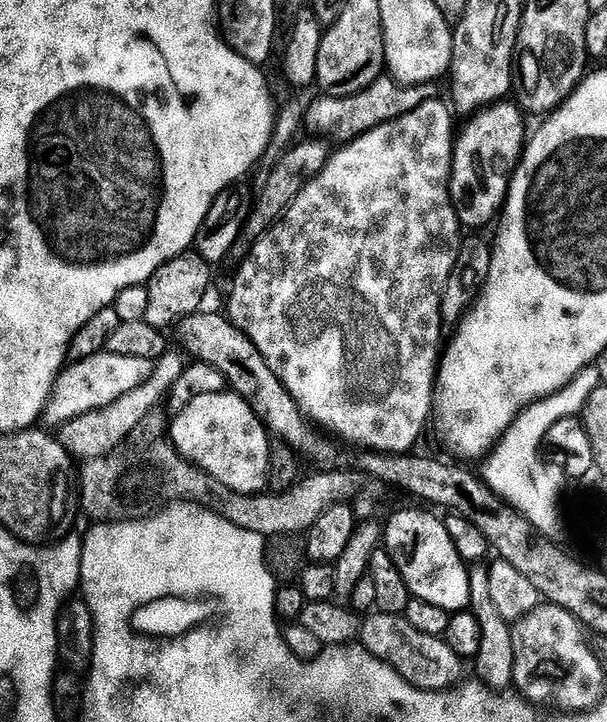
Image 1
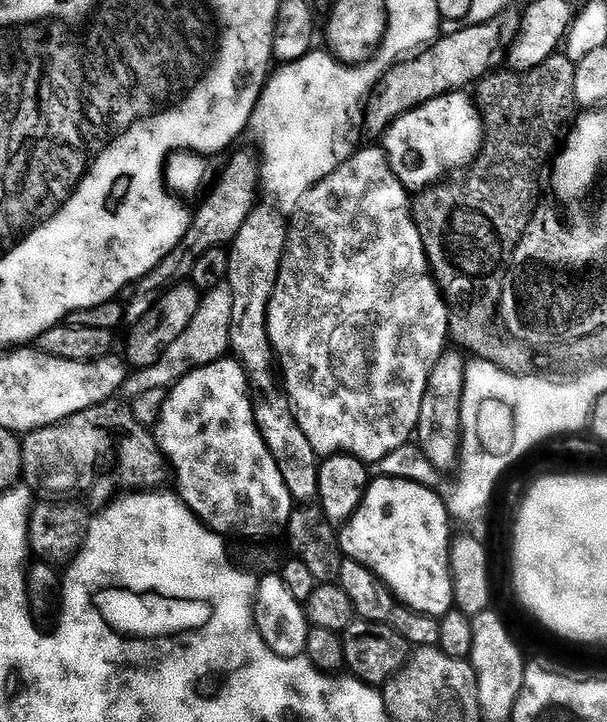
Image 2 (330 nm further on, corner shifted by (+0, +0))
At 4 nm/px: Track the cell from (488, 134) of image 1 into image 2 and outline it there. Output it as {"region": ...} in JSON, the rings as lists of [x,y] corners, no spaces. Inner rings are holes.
{"region":[[[467,91],[447,92],[444,96],[410,109],[403,116],[397,117],[382,136],[382,147],[388,155],[394,174],[409,190],[431,188],[443,181],[451,172],[459,173],[467,169],[476,160],[481,146],[484,144],[484,121],[480,118],[480,110],[476,101]]]}

